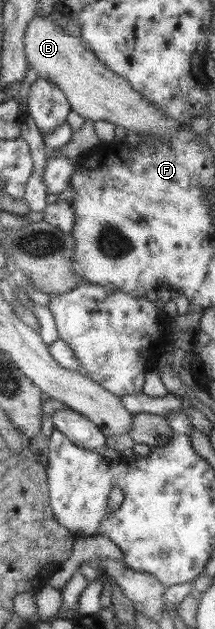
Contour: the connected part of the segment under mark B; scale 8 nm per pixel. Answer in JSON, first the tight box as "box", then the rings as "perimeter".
{"box":[24,16,183,140],"perimeter":[[[36,16],[29,22],[24,34],[24,53],[30,70],[35,71],[39,79],[53,83],[69,100],[72,109],[85,119],[95,123],[102,120],[136,133],[148,131],[157,140],[172,135],[183,126],[159,106],[147,101],[143,94],[131,89],[131,85],[107,69],[81,39],[66,35],[50,17]]]}

